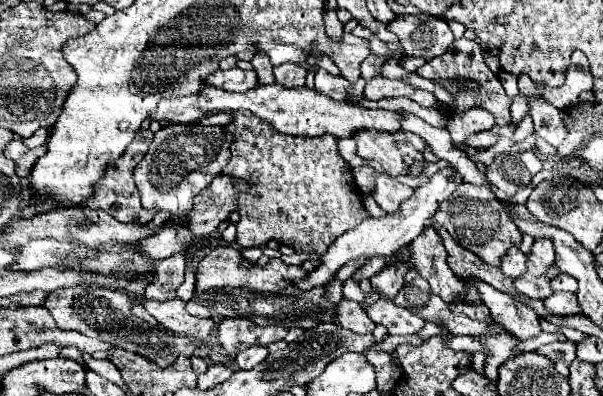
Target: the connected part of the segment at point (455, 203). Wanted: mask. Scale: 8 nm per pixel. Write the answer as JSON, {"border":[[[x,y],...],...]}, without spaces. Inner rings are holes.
{"border":[[[461,183],[455,193],[447,201],[443,201],[443,205],[439,205],[435,221],[445,227],[461,247],[477,253],[489,265],[501,265],[507,251],[521,243],[521,231],[487,187]]]}

